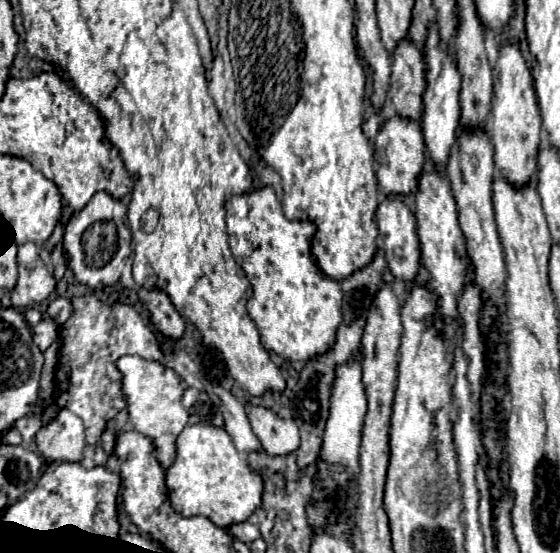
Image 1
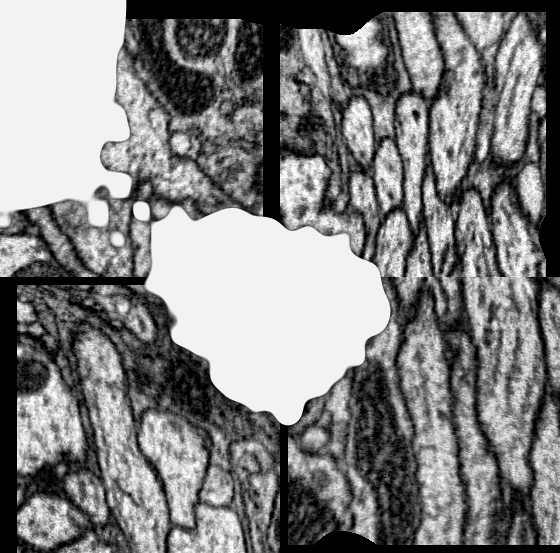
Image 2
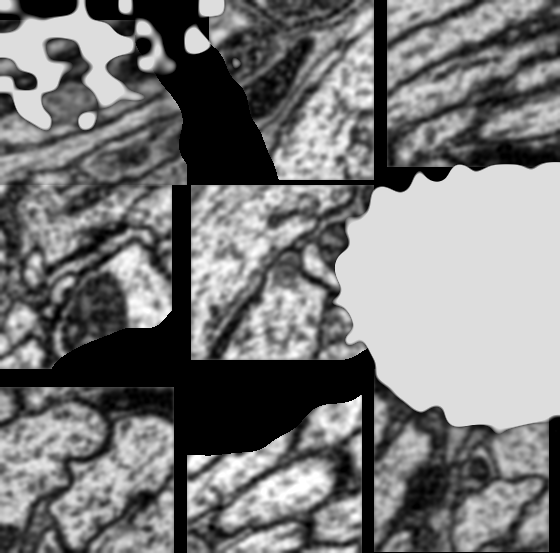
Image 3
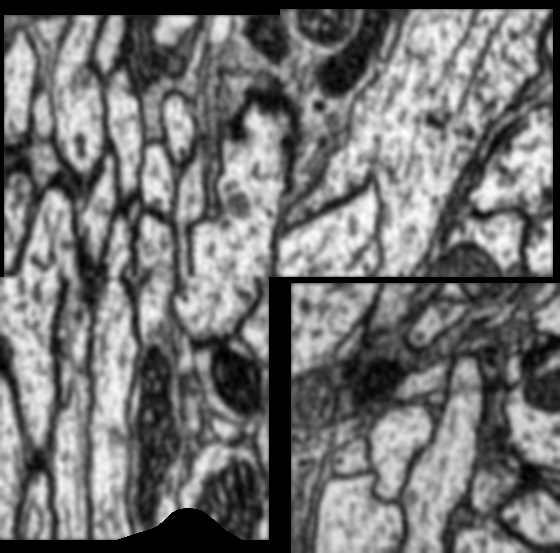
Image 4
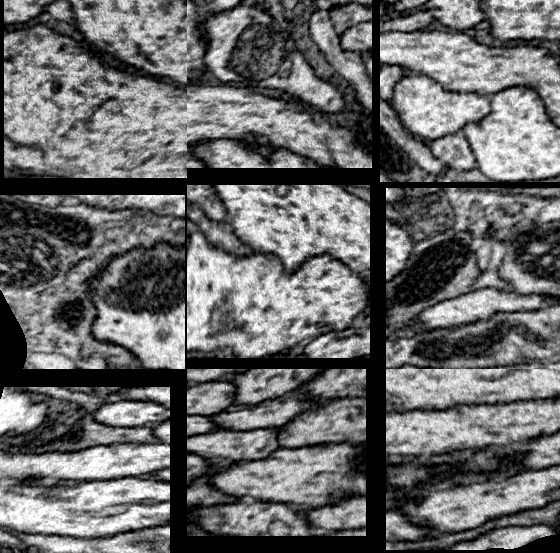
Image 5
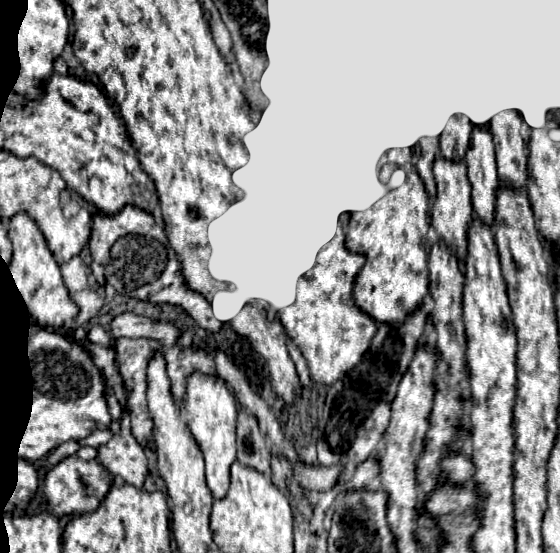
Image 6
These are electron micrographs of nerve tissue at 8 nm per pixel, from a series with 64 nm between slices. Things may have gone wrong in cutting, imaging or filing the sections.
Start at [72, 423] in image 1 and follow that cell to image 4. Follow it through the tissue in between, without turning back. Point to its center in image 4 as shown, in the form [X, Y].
[493, 486]

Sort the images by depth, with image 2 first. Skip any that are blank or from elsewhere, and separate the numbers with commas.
2, 4, 5, 6, 3, 1

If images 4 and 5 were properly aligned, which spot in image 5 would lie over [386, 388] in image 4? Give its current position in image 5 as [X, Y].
[385, 138]

